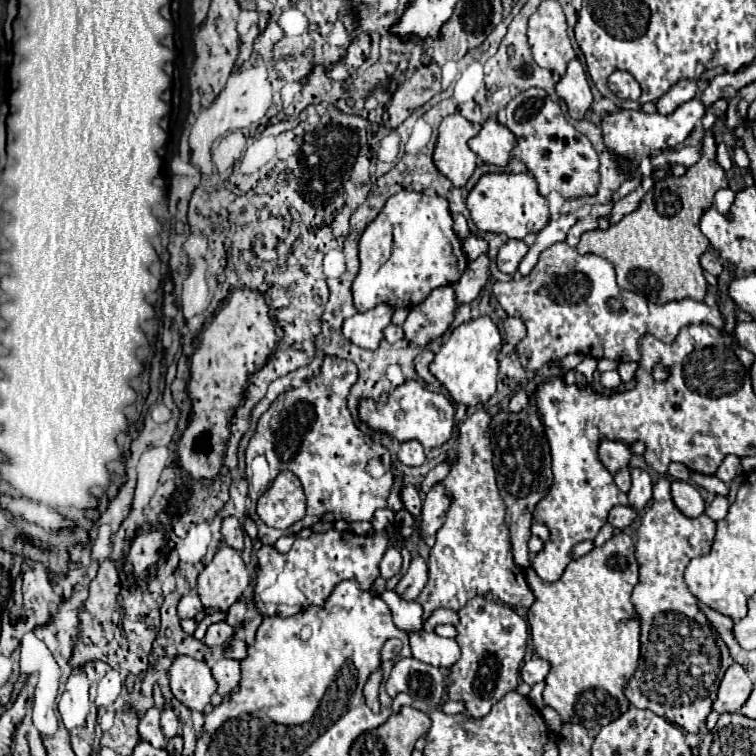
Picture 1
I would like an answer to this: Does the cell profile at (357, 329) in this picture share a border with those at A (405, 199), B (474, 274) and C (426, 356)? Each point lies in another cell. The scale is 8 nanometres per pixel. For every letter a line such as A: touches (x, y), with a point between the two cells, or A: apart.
A: touches (377, 305)
B: apart
C: apart

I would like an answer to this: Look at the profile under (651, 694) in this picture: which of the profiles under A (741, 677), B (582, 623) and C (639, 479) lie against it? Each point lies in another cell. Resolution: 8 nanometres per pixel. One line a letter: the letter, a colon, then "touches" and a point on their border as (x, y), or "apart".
A: touches (719, 683)
B: touches (639, 623)
C: touches (651, 490)

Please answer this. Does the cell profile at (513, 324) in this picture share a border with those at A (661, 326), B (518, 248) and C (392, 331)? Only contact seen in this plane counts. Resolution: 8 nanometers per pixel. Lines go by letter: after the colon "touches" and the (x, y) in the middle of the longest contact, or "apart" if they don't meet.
A: touches (523, 324)
B: apart
C: apart

